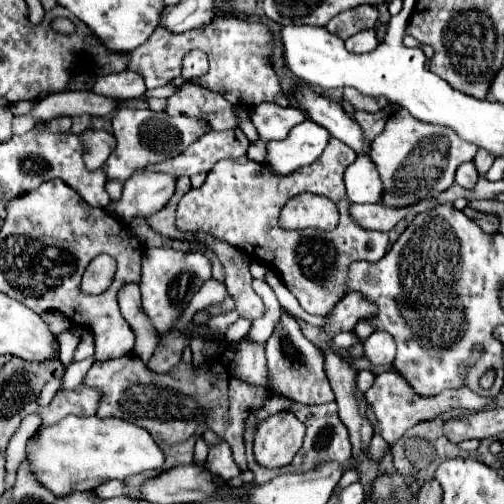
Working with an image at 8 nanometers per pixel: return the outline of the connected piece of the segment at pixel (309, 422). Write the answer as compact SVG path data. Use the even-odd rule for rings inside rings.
M271 396L265 406L261 410L253 410L247 418L247 426L245 426L245 452L246 459L255 474L255 482L253 484L263 484L283 472L307 472L311 468L315 468L317 464L323 464L327 460L347 460L351 458L351 440L349 440L349 430L345 428L345 424L339 420L339 414L337 414L337 404L331 402L331 404L321 404L321 406L303 406L303 404L297 404L289 398L283 398L283 396ZM277 412L293 412L305 426L307 426L307 432L305 432L305 440L303 440L303 446L301 450L295 454L295 458L291 460L291 464L283 466L283 468L265 468L261 466L255 456L253 456L253 436L255 436L255 428L261 420L265 420L267 416L271 414L277 414Z

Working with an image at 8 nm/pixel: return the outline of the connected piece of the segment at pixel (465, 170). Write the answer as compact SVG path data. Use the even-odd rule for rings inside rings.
M473 162L461 164L461 166L457 168L457 172L455 172L455 182L457 182L459 186L467 188L467 190L475 188L477 180L479 180L479 174L477 174L477 168L475 168L475 164L473 164Z

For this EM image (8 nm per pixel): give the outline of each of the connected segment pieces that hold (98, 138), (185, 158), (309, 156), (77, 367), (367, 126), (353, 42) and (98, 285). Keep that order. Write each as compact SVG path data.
M87 130L81 134L81 140L87 144L87 168L103 166L117 144L115 136L105 130Z
M239 130L227 132L207 132L203 138L193 142L183 154L163 160L159 164L151 164L147 172L163 172L171 176L195 176L209 172L213 164L221 158L237 158L247 152L247 136Z
M305 120L299 126L291 128L285 140L267 142L267 156L263 164L273 174L287 176L297 168L315 162L327 146L329 138L331 136L325 132L325 128L319 128L311 120Z
M87 358L87 360L81 360L81 362L73 362L65 374L65 380L63 380L63 388L73 388L73 386L79 386L83 384L83 378L87 374L87 370L91 368L91 364L95 362L95 358Z
M355 108L355 120L361 122L361 128L363 128L365 136L367 136L367 142L371 142L371 140L383 130L389 114L391 114L391 112L387 112L387 110L363 112L363 110L357 110L357 108Z
M365 30L365 32L359 32L345 40L345 48L349 52L371 52L377 46L379 46L379 42L375 36L375 30Z
M97 256L95 260L91 260L91 264L87 266L85 274L83 274L83 292L87 294L101 294L105 292L115 276L117 270L117 262L109 256Z

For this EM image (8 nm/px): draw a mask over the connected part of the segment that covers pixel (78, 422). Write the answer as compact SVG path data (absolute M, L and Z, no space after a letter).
M67 416L61 418L59 422L45 426L39 430L39 434L27 442L27 462L29 470L35 476L35 480L51 490L55 496L63 498L71 492L83 492L83 490L95 490L99 484L107 480L125 480L131 474L141 474L145 470L153 470L163 466L163 452L159 452L159 446L151 440L151 434L127 420L121 418L105 418L101 420L99 416Z

